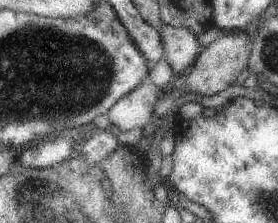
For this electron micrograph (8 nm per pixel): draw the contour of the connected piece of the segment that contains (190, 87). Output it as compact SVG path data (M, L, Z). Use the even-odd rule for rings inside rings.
M234 30L234 34L216 38L213 43L202 49L196 62L187 72L184 88L187 89L187 92L195 92L201 97L221 94L234 86L238 76L246 70L246 66L249 66L252 51L253 42L250 42L245 30L241 32Z

